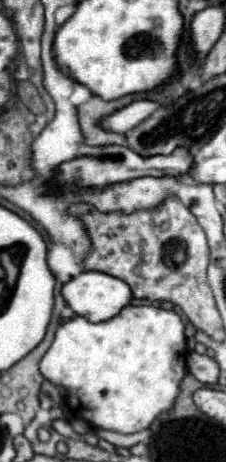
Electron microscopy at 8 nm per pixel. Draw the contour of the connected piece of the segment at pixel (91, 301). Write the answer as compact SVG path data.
M82 271L62 287L66 303L76 315L100 323L116 317L132 301L130 287L100 271Z

